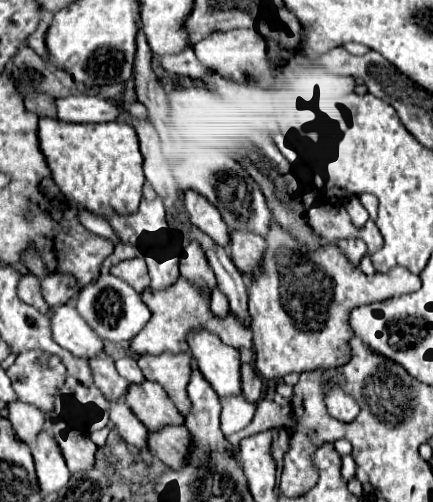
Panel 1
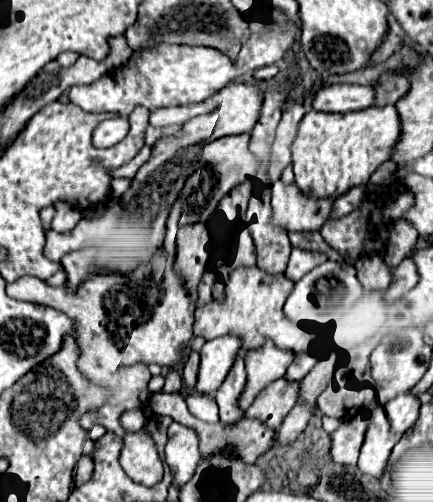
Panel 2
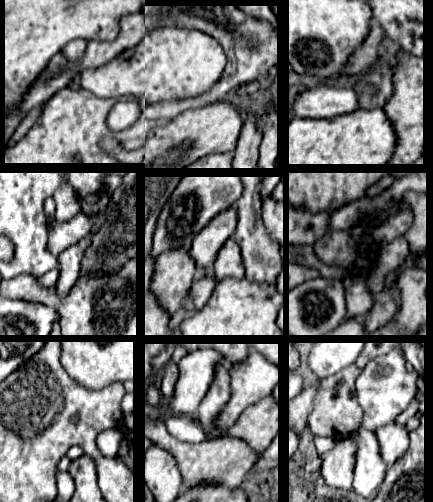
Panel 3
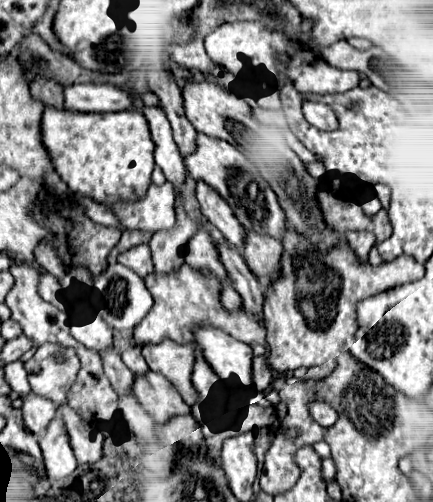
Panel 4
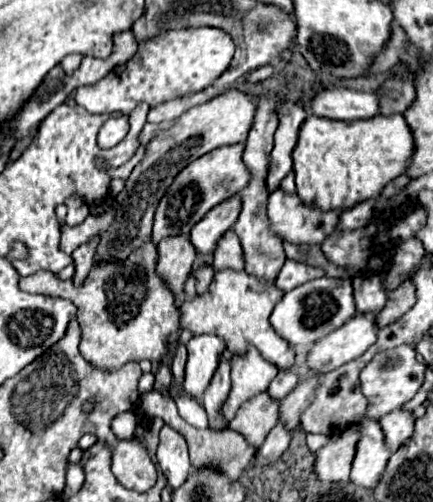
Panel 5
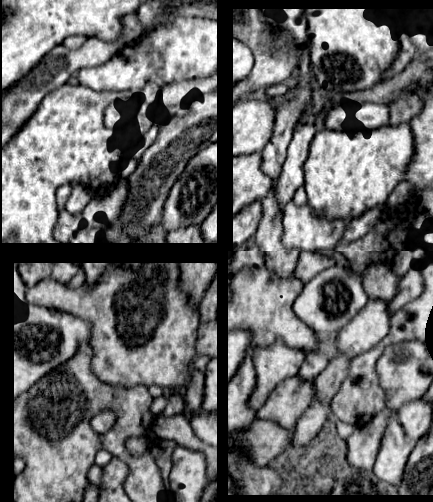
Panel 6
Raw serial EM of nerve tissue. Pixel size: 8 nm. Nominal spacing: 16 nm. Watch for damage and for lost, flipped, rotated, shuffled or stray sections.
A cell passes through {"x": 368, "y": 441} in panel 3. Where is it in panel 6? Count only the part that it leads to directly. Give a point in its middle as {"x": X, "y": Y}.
{"x": 394, "y": 451}

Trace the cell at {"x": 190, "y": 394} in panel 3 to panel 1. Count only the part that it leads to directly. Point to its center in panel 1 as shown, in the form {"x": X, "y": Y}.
{"x": 220, "y": 365}

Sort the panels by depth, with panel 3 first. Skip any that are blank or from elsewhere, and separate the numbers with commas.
3, 5, 2, 6, 4, 1

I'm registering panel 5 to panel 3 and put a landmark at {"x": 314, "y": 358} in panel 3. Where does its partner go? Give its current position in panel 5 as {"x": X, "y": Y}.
{"x": 311, "y": 356}

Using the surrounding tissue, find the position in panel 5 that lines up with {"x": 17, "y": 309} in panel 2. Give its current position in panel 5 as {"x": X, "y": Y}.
{"x": 29, "y": 302}

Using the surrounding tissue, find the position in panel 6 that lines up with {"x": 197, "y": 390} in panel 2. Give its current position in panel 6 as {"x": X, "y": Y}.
{"x": 202, "y": 411}

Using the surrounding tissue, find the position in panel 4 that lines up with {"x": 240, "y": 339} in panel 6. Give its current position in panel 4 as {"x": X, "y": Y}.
{"x": 209, "y": 339}

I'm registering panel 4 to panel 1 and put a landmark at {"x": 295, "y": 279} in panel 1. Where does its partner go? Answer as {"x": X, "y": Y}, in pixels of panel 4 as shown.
{"x": 308, "y": 280}

